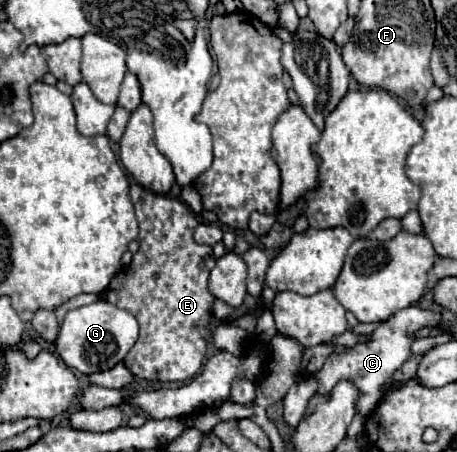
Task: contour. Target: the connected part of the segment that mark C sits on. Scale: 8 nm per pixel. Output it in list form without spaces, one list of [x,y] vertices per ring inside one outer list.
[[[407,306],[403,310],[397,310],[391,318],[381,322],[371,332],[369,340],[363,340],[363,342],[359,342],[359,344],[355,344],[351,348],[345,348],[343,352],[335,352],[325,360],[323,368],[313,374],[317,384],[319,384],[317,394],[327,394],[327,390],[331,390],[331,386],[335,386],[339,380],[347,378],[347,380],[355,382],[355,386],[359,386],[359,410],[357,412],[367,416],[373,410],[373,406],[381,400],[387,380],[413,354],[411,344],[417,338],[415,332],[421,330],[421,328],[437,326],[439,322],[441,322],[441,314],[437,310],[429,310],[429,308],[425,310],[421,306]]]

